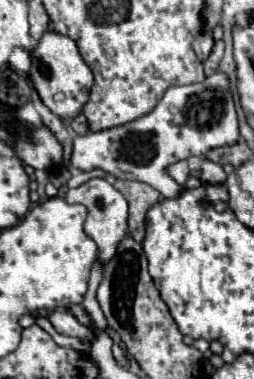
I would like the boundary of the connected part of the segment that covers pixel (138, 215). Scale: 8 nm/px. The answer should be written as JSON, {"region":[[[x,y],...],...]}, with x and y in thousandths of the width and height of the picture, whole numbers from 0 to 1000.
{"region":[[[457,472],[449,493],[496,520],[504,541],[512,541],[512,567],[504,567],[504,599],[512,599],[512,620],[559,641],[567,631],[567,583],[575,583],[575,557],[622,536],[630,525],[630,509],[559,483],[559,478],[480,478],[480,472]]]}

